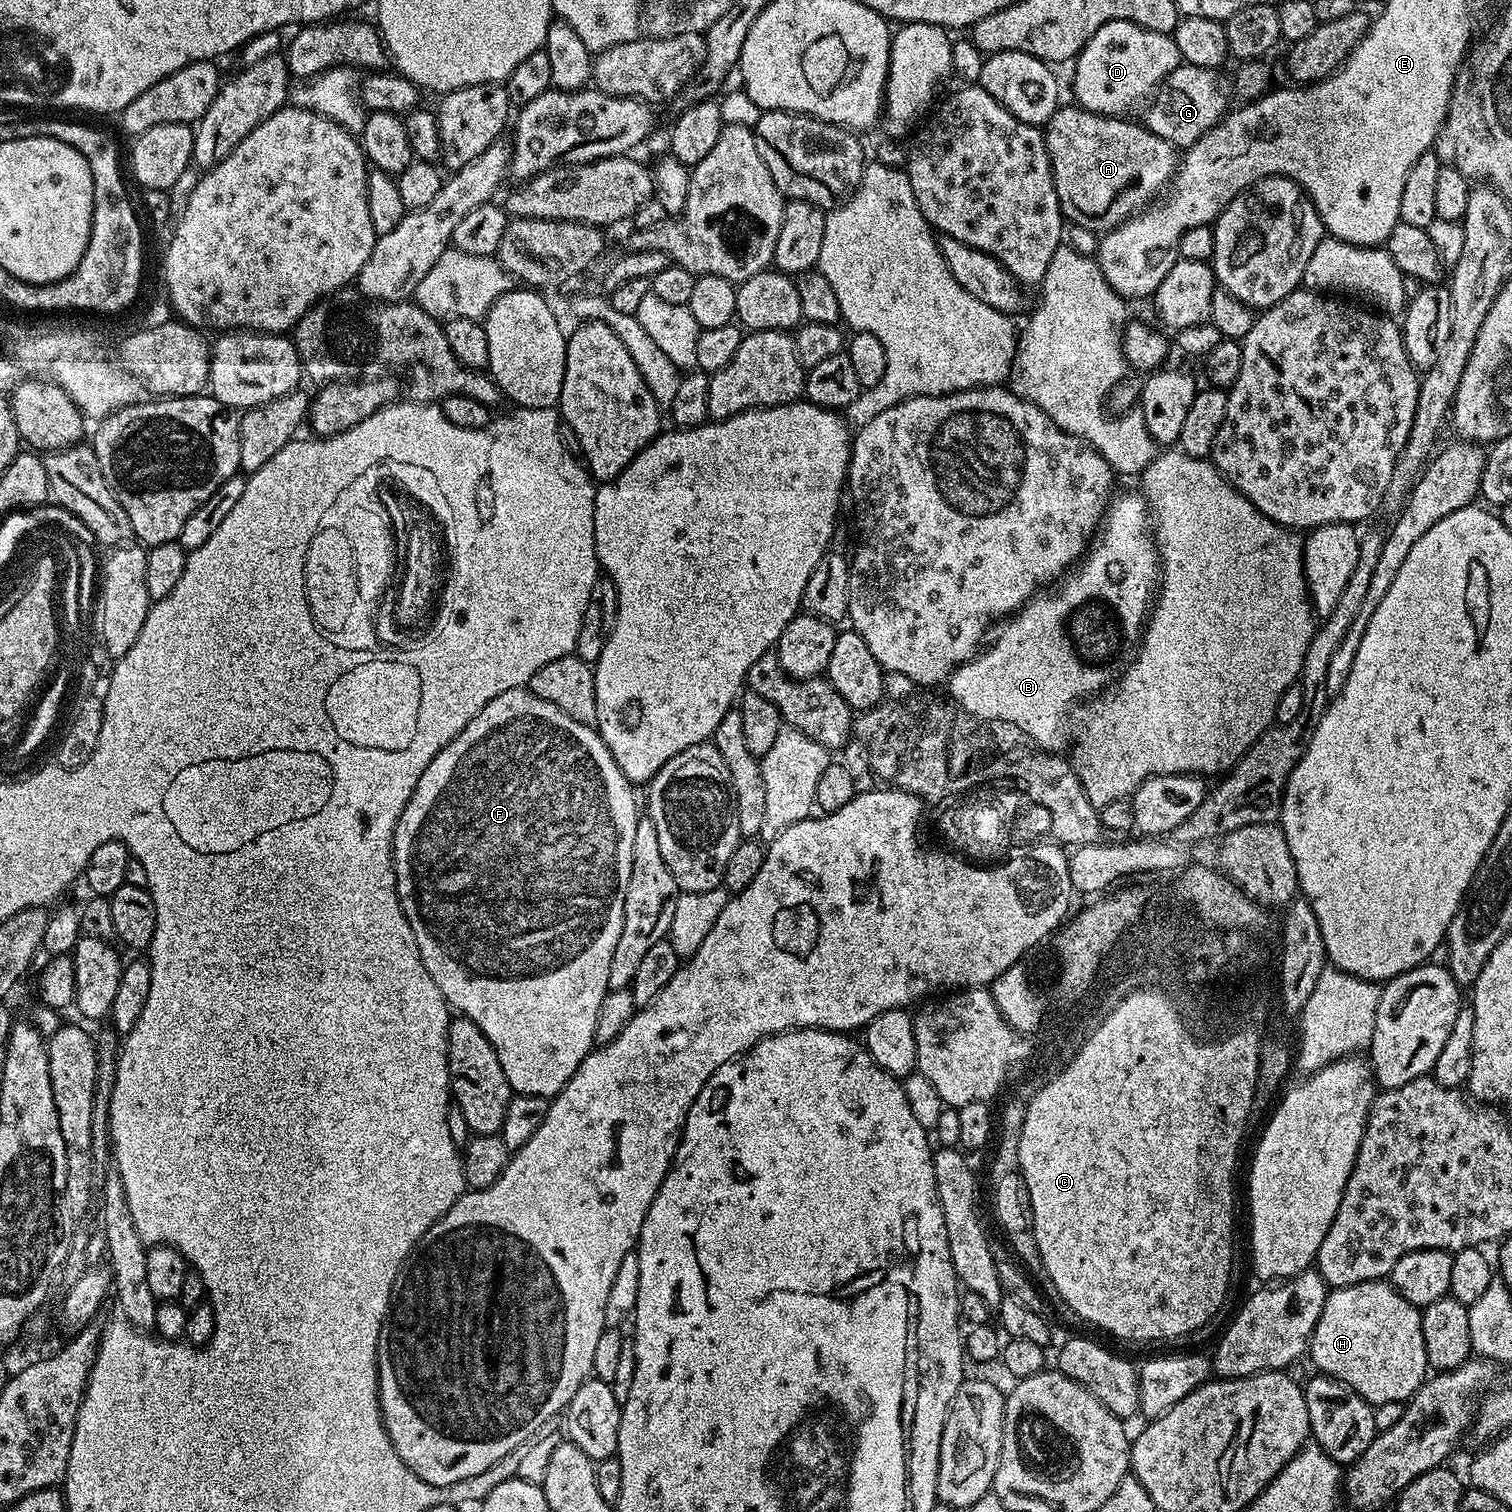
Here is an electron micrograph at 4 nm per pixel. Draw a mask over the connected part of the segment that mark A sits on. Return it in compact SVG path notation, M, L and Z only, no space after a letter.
M1079 106L1071 107L1057 108L1042 128L1052 167L1054 190L1058 194L1060 212L1069 225L1077 224L1088 232L1103 234L1125 224L1137 212L1143 212L1171 185L1178 167L1178 150L1166 142L1166 138L1158 138L1158 134L1145 128L1143 123L1131 124L1128 118L1099 116Z

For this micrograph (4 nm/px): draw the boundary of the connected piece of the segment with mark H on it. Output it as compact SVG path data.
M1371 1280L1345 1288L1333 1288L1322 1306L1318 1326L1314 1326L1307 1355L1312 1356L1312 1364L1316 1367L1317 1373L1341 1380L1373 1406L1382 1402L1407 1402L1424 1383L1426 1373L1429 1371L1420 1314L1421 1309L1406 1302L1406 1298L1402 1298L1402 1294L1384 1280Z

